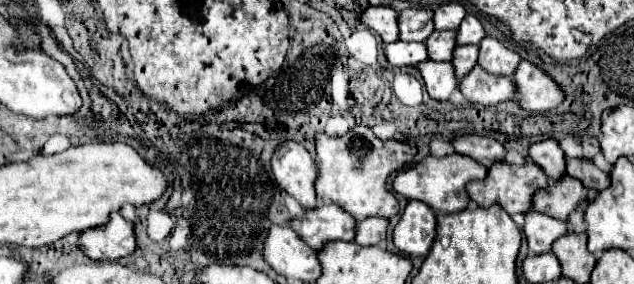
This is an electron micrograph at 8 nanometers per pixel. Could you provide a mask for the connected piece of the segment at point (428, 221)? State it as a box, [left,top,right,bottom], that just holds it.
[393,201,435,257]

